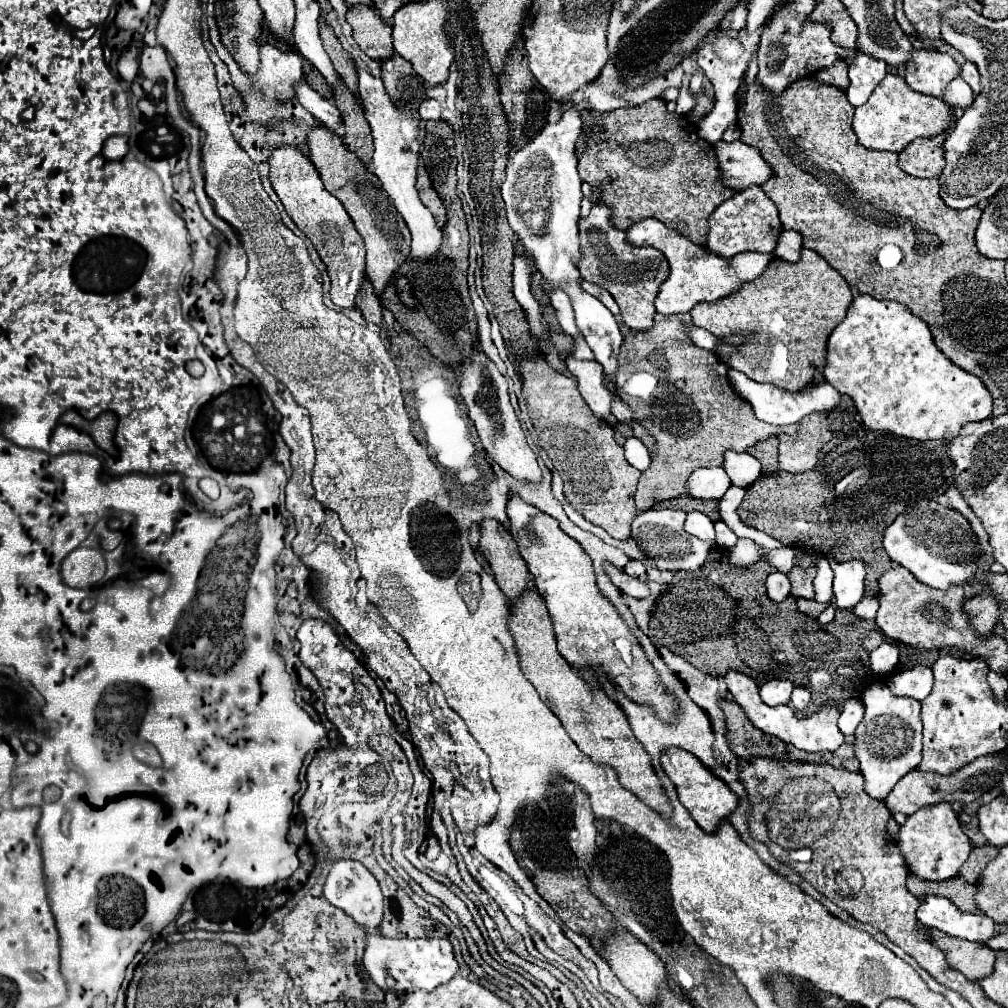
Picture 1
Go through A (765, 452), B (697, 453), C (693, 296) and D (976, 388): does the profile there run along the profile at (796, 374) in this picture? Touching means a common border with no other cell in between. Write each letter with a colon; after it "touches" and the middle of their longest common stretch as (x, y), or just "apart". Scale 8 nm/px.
A: apart
B: touches (722, 360)
C: touches (737, 290)
D: touches (833, 330)

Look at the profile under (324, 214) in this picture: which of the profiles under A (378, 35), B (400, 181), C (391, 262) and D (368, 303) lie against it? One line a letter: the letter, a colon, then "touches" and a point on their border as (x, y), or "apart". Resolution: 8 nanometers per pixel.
A: apart
B: apart
C: touches (345, 211)
D: touches (359, 292)

